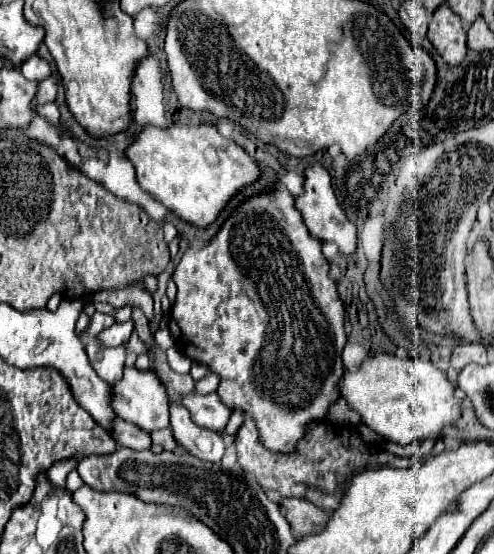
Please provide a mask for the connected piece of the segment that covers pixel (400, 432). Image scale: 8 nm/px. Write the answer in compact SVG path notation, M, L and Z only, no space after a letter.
M377 352L363 360L357 370L345 370L337 388L343 400L347 400L347 404L361 416L363 424L395 444L411 444L413 438L435 438L445 426L453 424L461 416L461 402L453 394L453 382L423 358L401 360L395 354Z

